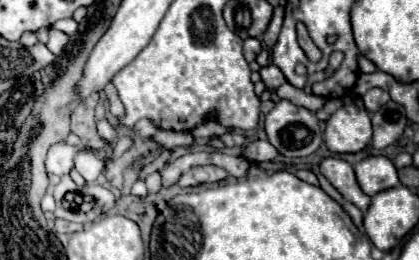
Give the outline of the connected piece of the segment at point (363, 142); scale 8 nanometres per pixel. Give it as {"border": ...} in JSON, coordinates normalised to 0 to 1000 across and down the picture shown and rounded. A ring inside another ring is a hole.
{"border":[[[842,392],[823,400],[819,415],[809,415],[804,431],[795,431],[785,446],[785,462],[776,469],[776,508],[771,508],[776,554],[790,585],[857,585],[866,577],[881,546],[885,546],[885,454],[876,438],[871,415],[852,415]]]}

